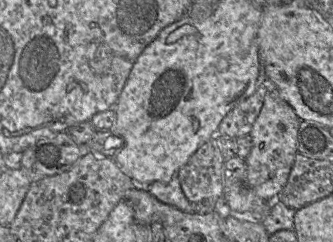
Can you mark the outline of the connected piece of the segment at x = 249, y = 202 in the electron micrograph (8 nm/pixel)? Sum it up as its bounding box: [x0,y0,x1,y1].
[222,155,270,223]

